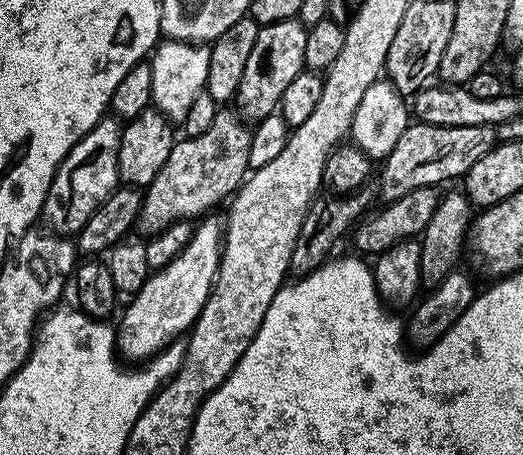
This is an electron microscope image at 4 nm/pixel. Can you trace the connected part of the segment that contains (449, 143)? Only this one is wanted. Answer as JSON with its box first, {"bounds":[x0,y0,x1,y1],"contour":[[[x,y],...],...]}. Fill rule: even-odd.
{"bounds":[377,123,497,202],"contour":[[[422,123],[408,124],[407,130],[397,139],[393,151],[382,158],[383,174],[379,177],[377,193],[384,202],[396,201],[401,195],[409,195],[409,191],[417,191],[421,187],[442,186],[442,181],[462,178],[497,144],[496,126],[485,127],[437,127]]]}

